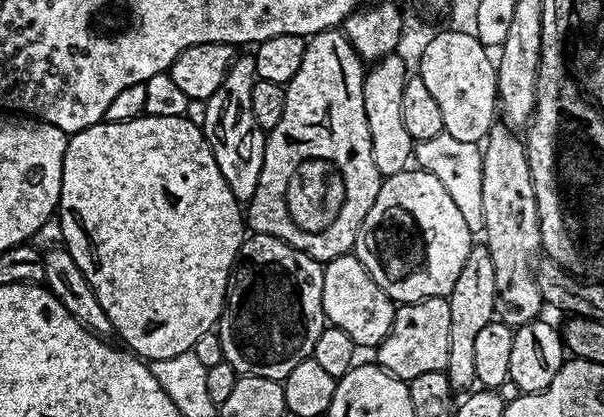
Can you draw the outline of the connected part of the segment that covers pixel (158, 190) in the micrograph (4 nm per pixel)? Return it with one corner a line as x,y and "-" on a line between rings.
142,114
127,122
102,122
82,132
72,133
69,136
67,154
63,158
59,215
63,226
64,247
86,276
100,306
103,306
104,313
111,320
114,333
121,335
120,343
128,351
146,362
173,358
184,351
193,350
195,342
199,342
203,334
216,329
221,312
225,309
225,293
229,289
228,275
237,263
237,252
241,248
241,241
247,235
247,224
243,219
242,205
235,198
235,194
231,194
231,186
227,186
227,178
219,174
219,162
215,162
215,154
211,154
211,146
204,131
195,130
195,126
185,115
155,118

